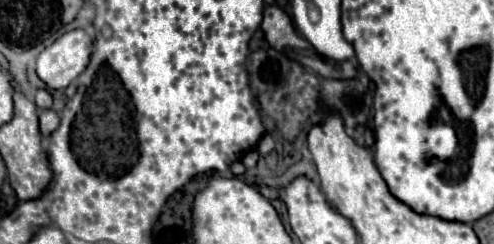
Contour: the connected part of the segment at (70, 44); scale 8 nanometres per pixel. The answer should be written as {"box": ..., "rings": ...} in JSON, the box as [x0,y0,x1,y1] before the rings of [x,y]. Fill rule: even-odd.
{"box":[37,31,93,89],"rings":[[[67,31],[37,57],[37,77],[49,89],[65,89],[89,63],[93,39],[83,31]]]}

